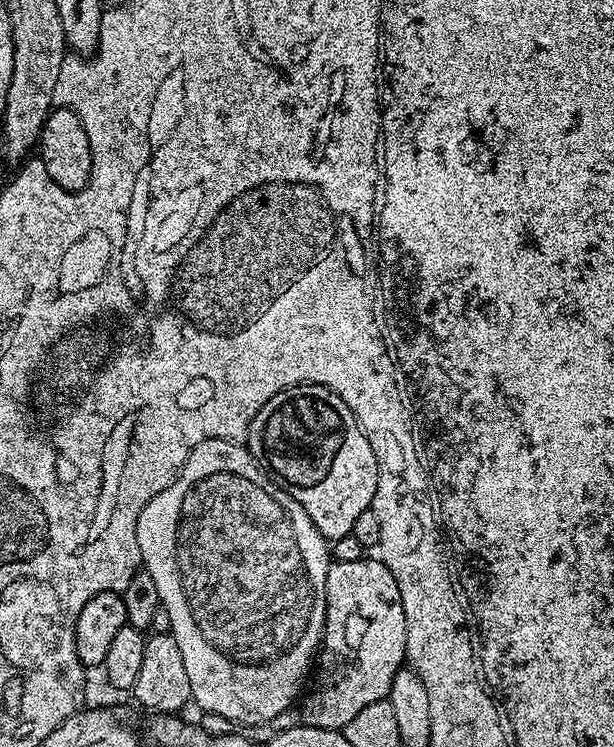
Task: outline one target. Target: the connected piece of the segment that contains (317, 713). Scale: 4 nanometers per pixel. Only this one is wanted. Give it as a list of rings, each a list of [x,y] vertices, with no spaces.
[[[365,558],[358,562],[329,563],[324,639],[318,663],[298,704],[299,723],[310,728],[343,730],[346,722],[365,706],[388,699],[394,674],[405,667],[407,655],[402,594],[383,560]]]

